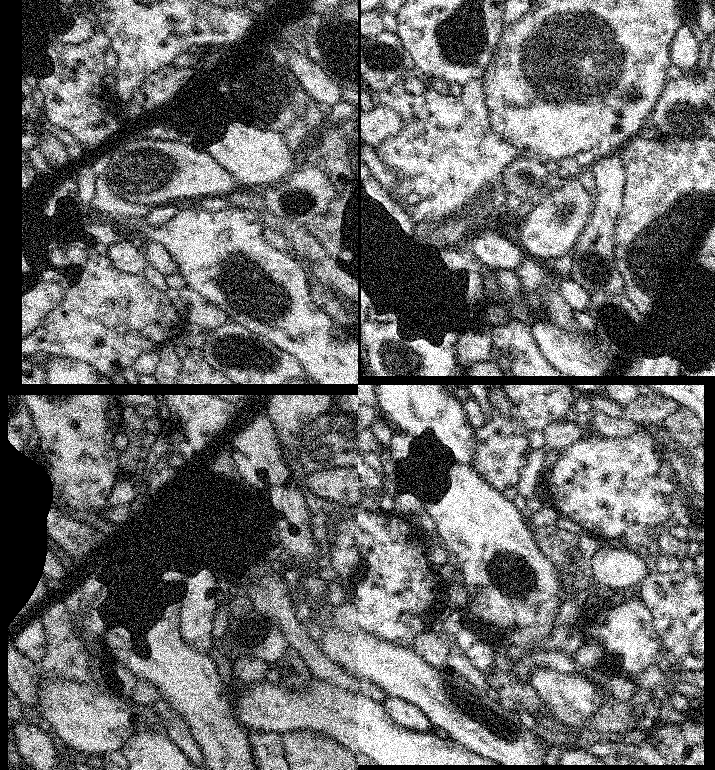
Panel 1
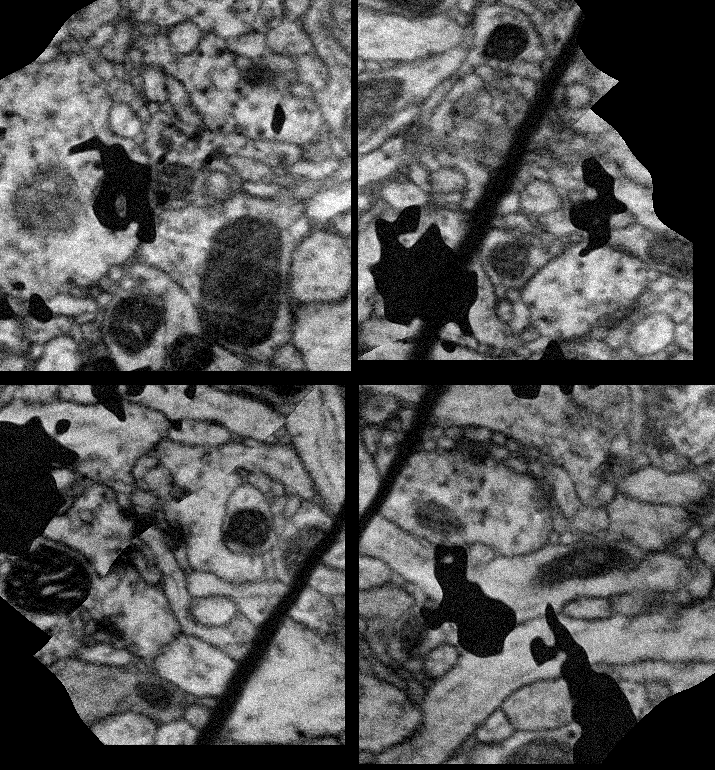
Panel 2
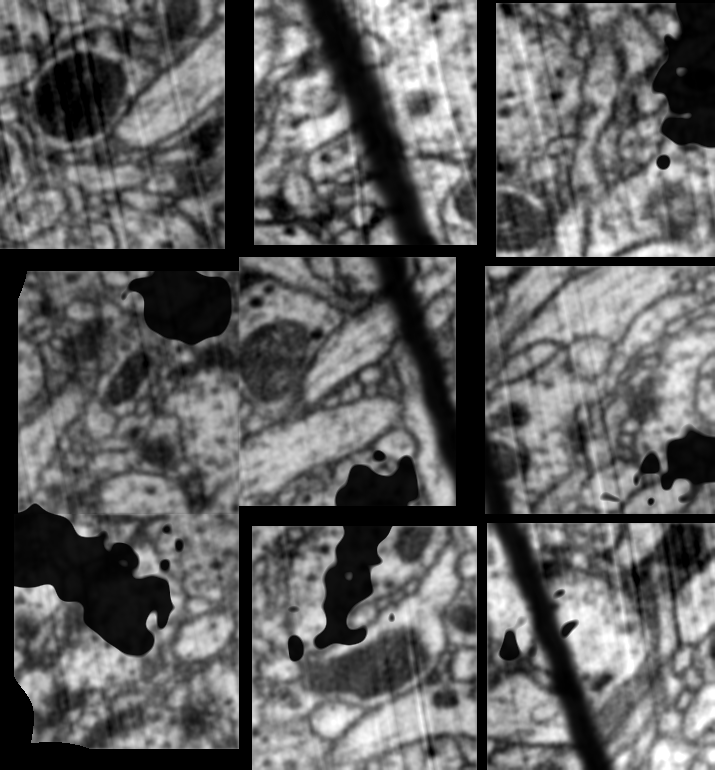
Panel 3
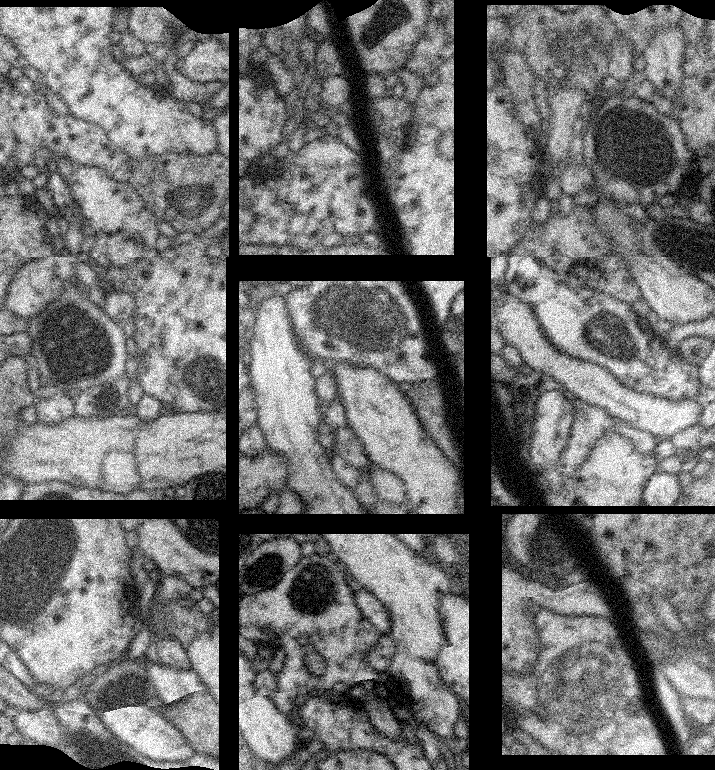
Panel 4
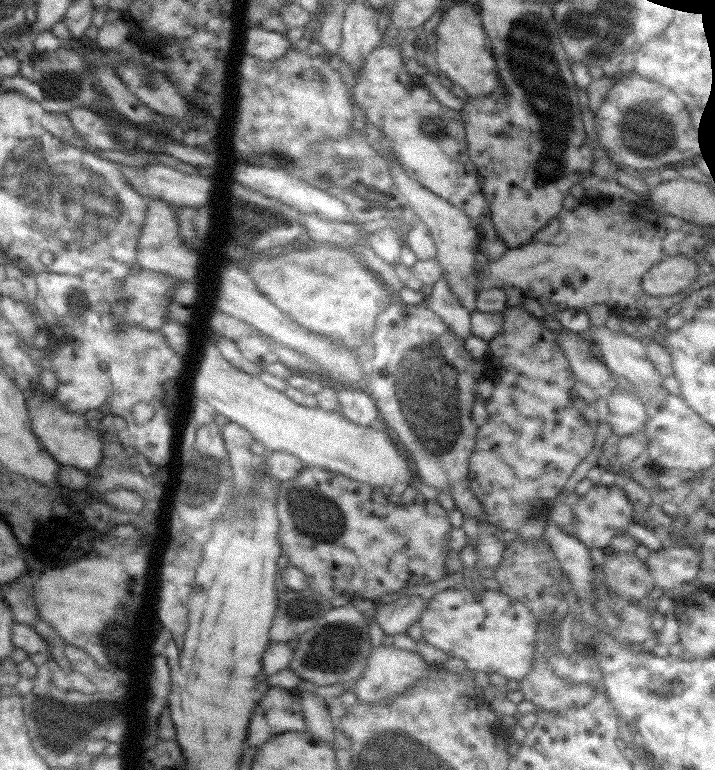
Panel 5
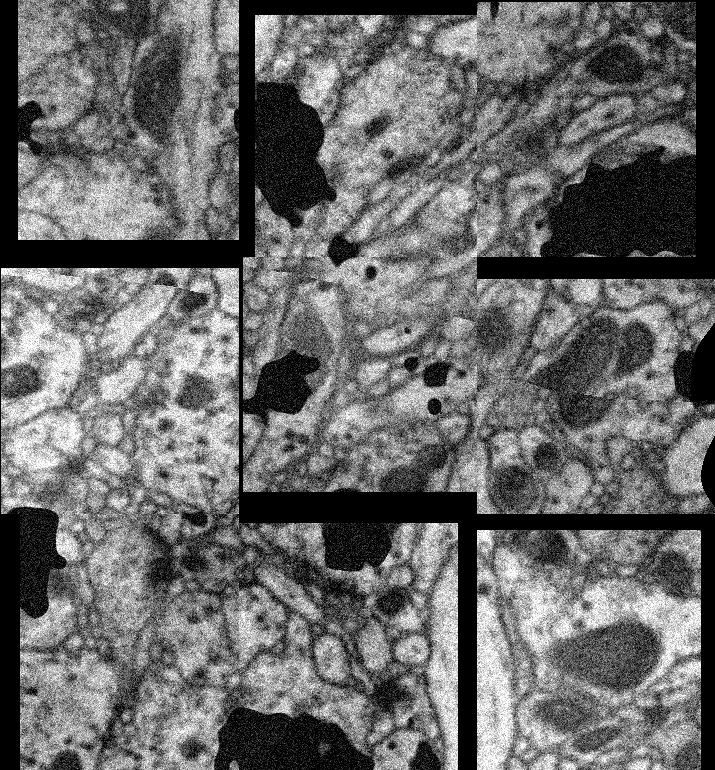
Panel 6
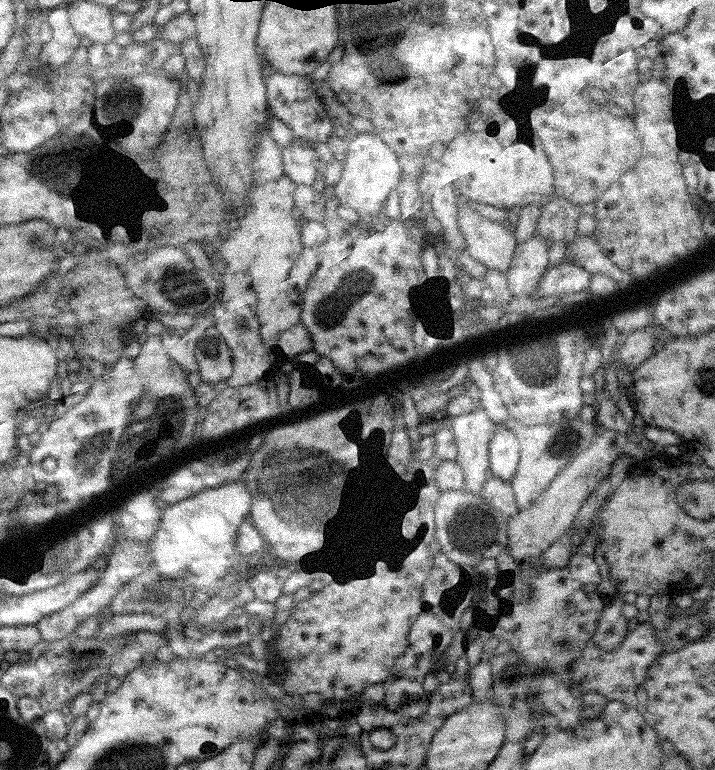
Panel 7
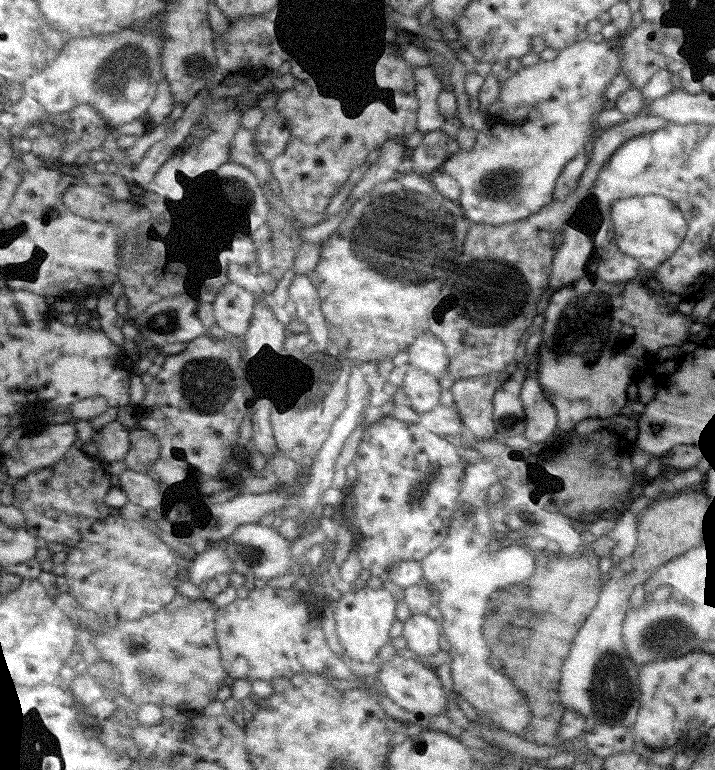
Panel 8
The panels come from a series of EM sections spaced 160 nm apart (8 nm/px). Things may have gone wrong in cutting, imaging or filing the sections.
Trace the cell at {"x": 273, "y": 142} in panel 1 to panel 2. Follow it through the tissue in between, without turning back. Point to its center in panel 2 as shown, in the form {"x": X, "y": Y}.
{"x": 374, "y": 36}

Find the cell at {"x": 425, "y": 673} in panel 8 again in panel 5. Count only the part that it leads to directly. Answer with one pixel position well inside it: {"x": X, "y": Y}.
{"x": 275, "y": 714}

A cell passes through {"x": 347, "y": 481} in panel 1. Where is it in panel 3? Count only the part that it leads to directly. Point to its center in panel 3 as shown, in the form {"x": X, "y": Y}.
{"x": 397, "y": 445}

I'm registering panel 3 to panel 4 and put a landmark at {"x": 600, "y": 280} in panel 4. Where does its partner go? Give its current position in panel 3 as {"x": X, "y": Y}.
{"x": 264, "y": 107}

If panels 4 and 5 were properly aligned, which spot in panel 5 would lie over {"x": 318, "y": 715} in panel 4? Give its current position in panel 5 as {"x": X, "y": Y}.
{"x": 41, "y": 402}

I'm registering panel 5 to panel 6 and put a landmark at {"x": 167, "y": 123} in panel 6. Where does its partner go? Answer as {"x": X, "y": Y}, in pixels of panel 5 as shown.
{"x": 540, "y": 156}

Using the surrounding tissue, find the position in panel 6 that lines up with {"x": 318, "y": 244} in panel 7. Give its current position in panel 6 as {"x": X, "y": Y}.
{"x": 388, "y": 565}

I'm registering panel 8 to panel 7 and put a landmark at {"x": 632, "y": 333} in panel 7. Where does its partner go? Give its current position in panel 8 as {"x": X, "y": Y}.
{"x": 106, "y": 413}

